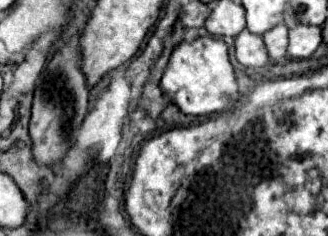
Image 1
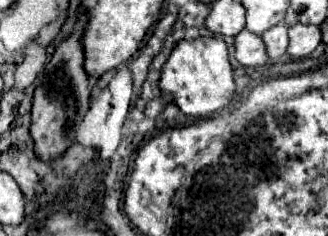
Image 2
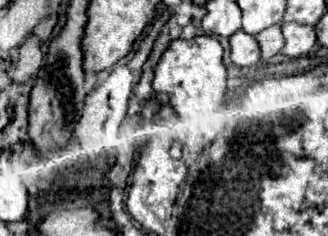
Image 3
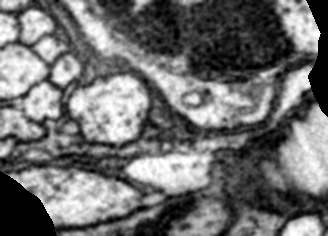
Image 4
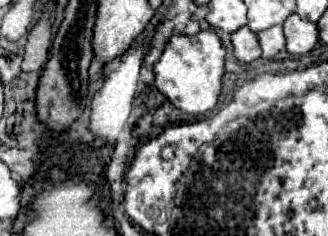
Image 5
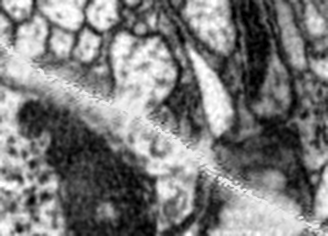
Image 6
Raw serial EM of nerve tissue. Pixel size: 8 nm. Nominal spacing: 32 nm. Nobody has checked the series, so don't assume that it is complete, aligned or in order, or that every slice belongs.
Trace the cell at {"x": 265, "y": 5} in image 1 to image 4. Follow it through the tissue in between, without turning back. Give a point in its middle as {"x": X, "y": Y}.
{"x": 3, "y": 73}

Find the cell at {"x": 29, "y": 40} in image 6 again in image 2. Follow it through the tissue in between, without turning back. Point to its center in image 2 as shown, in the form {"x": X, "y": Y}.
{"x": 303, "y": 40}

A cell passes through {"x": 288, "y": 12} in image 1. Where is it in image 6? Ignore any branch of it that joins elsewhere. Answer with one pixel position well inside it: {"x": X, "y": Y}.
{"x": 16, "y": 1}

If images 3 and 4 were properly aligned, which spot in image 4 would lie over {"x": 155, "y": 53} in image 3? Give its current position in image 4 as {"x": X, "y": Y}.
{"x": 105, "y": 149}

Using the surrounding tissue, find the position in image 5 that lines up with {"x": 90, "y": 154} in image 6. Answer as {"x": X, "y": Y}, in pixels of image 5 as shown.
{"x": 233, "y": 156}

